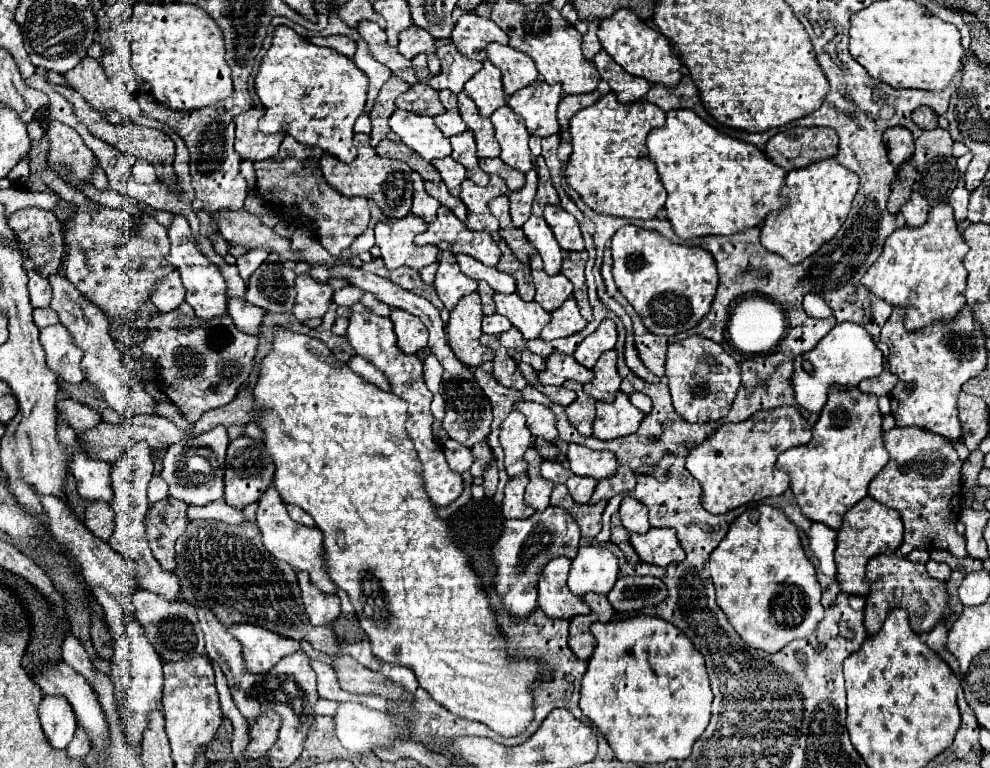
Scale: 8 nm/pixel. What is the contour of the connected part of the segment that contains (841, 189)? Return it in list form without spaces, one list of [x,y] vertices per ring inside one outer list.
[[[834,157],[790,171],[786,177],[786,185],[782,187],[782,193],[788,197],[788,203],[784,209],[766,215],[762,223],[760,243],[770,253],[784,257],[792,265],[802,263],[816,251],[816,247],[820,247],[824,241],[828,243],[836,235],[836,231],[842,227],[850,211],[850,203],[856,191],[858,191],[856,173],[836,163]]]

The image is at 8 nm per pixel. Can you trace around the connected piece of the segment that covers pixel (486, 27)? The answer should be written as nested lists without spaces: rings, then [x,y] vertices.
[[[464,13],[456,21],[450,37],[450,43],[458,49],[458,53],[476,61],[486,59],[486,45],[492,41],[508,45],[508,35],[492,19],[478,17],[476,13]]]

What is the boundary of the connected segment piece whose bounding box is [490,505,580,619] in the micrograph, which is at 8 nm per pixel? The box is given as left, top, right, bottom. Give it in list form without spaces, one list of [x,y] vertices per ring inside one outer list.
[[[548,507],[528,519],[506,519],[502,535],[492,543],[492,563],[496,565],[494,589],[512,619],[528,617],[536,607],[536,581],[540,571],[554,557],[574,559],[580,547],[580,529],[562,507]]]

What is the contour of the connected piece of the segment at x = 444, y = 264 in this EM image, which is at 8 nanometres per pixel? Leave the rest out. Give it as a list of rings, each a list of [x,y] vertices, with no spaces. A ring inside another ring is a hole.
[[[444,251],[440,257],[440,267],[436,273],[434,289],[440,297],[440,301],[444,303],[444,307],[448,311],[452,311],[464,295],[476,291],[476,281],[462,275],[460,267],[456,267],[454,253]]]

